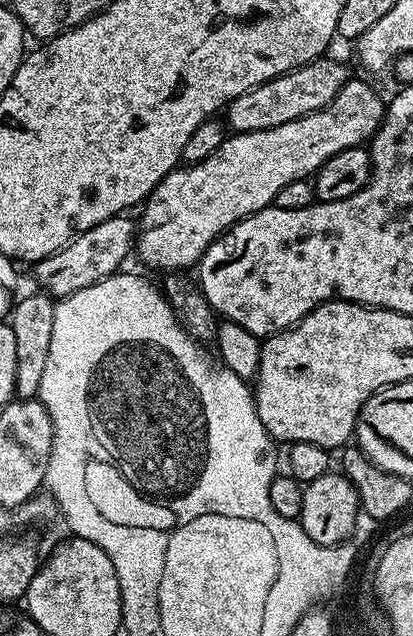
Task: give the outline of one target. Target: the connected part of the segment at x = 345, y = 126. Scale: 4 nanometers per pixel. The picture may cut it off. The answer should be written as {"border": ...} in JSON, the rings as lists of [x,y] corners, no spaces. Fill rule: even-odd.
{"border":[[[352,76],[334,96],[332,103],[318,112],[307,114],[298,120],[290,120],[286,124],[278,124],[274,128],[245,134],[233,133],[225,137],[215,154],[204,162],[177,166],[148,195],[139,211],[141,214],[140,218],[138,217],[134,243],[135,257],[140,257],[146,265],[153,266],[156,270],[164,270],[163,272],[184,272],[187,271],[187,266],[195,267],[206,248],[210,248],[216,238],[231,230],[235,222],[241,222],[254,212],[273,205],[278,192],[286,184],[311,179],[316,171],[322,168],[322,164],[338,156],[338,152],[364,146],[376,135],[376,129],[384,120],[385,109],[385,99],[380,99],[379,92],[370,83]]]}

